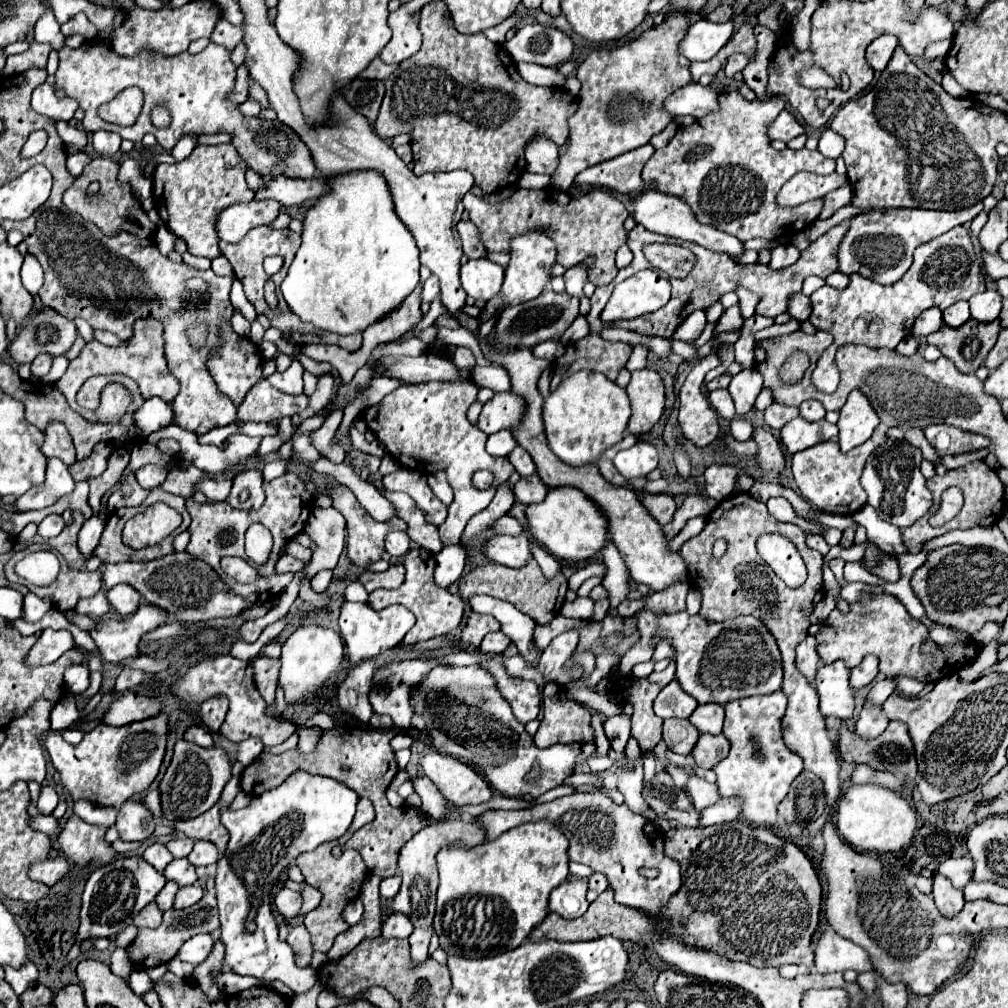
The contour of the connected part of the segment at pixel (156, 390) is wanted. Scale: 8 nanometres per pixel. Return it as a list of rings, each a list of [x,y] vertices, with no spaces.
[[[138,321],[134,337],[128,339],[126,343],[122,343],[120,347],[106,347],[106,345],[92,345],[86,343],[82,353],[70,361],[66,373],[58,379],[56,387],[66,395],[68,405],[78,411],[82,415],[82,407],[76,403],[76,393],[80,389],[80,385],[92,377],[92,375],[108,375],[108,373],[124,373],[132,379],[138,381],[140,391],[146,399],[150,397],[160,397],[164,401],[172,401],[176,397],[176,393],[180,391],[178,381],[168,373],[166,367],[166,359],[164,359],[164,351],[162,351],[162,329],[160,325],[156,325],[156,321]]]

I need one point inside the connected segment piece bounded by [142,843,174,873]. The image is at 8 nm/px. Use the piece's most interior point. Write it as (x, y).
(157, 854)

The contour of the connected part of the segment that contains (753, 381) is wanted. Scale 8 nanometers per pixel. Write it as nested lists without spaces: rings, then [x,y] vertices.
[[[744,369],[732,377],[728,391],[734,399],[736,413],[742,417],[752,409],[758,393],[762,391],[762,375],[756,369]]]

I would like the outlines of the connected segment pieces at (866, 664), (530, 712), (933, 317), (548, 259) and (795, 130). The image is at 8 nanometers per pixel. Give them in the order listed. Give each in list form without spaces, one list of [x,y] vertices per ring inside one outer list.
[[[868,655],[868,657],[864,657],[864,661],[862,661],[858,667],[852,669],[850,685],[852,685],[854,689],[860,689],[860,687],[868,685],[870,681],[874,681],[878,673],[880,673],[880,669],[878,669],[878,661],[876,661],[876,657]]]
[[[482,659],[480,665],[494,675],[496,686],[500,689],[502,697],[510,703],[510,707],[520,723],[526,725],[528,721],[538,717],[540,689],[534,681],[511,678],[498,659]]]
[[[930,307],[928,311],[924,311],[924,313],[914,321],[912,333],[926,337],[928,333],[934,333],[934,331],[940,329],[942,325],[944,325],[944,321],[942,321],[940,309],[938,309],[938,307]]]
[[[538,231],[516,237],[512,241],[512,253],[510,253],[510,263],[506,267],[504,285],[502,285],[500,293],[492,301],[486,303],[486,307],[482,309],[482,313],[478,317],[478,323],[484,323],[484,321],[496,317],[496,311],[502,305],[518,305],[518,303],[526,303],[526,301],[536,299],[544,291],[546,283],[552,279],[550,269],[554,263],[556,263],[556,247],[550,237],[546,237],[544,233],[538,233]]]
[[[782,111],[776,117],[776,121],[772,123],[772,127],[770,127],[768,133],[770,133],[770,139],[780,139],[780,141],[788,143],[790,139],[802,135],[804,127],[794,119],[794,115],[790,115],[788,111]]]

